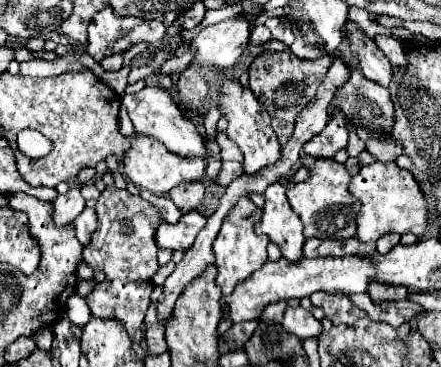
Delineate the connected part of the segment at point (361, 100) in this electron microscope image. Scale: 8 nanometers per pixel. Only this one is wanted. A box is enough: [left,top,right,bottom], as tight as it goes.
[331,69,403,161]

